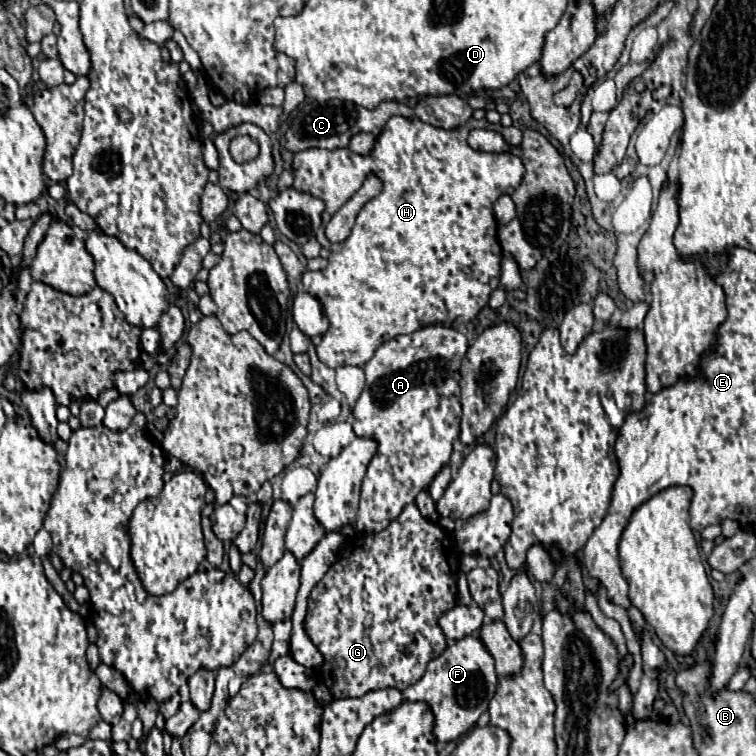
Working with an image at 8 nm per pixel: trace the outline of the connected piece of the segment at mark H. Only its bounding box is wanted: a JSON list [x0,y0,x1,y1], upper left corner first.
[292,116,524,368]

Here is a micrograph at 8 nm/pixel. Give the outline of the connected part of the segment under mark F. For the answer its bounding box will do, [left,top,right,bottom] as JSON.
[402,636,498,742]

